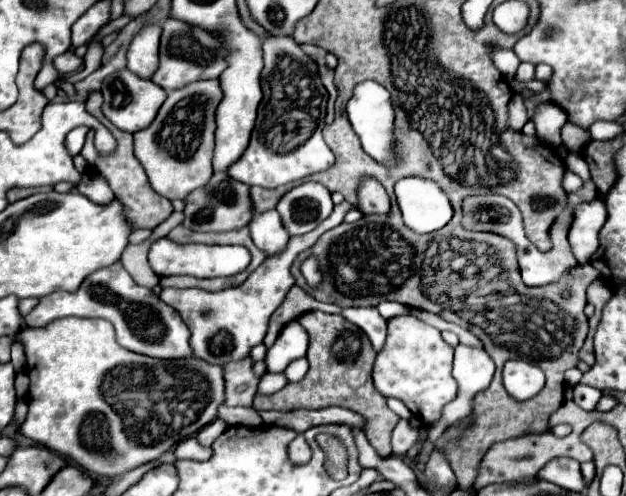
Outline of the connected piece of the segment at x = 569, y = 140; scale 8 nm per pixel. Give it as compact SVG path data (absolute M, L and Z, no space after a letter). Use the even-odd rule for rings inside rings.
M564 123L562 141L568 145L568 151L582 151L584 145L590 141L590 133L574 123Z

